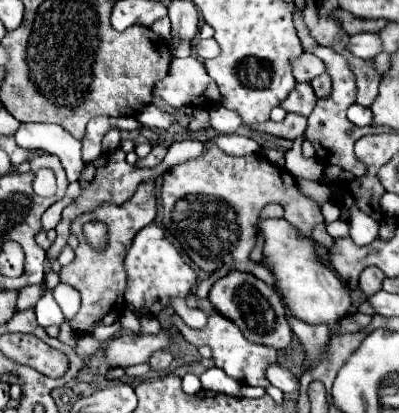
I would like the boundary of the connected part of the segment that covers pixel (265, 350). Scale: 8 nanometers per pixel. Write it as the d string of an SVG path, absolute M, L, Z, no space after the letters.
M211 314L209 316L209 322L203 330L193 330L189 328L187 324L183 324L183 320L179 316L173 318L175 320L175 326L181 330L183 338L195 346L203 346L207 344L211 350L213 350L213 360L217 360L217 368L221 368L227 376L231 378L237 378L239 382L245 382L249 386L263 386L267 388L269 382L267 382L267 376L265 376L265 370L267 366L271 366L271 362L277 362L275 358L275 348L271 346L261 346L261 344L251 344L243 332L227 318L223 318L221 314Z

